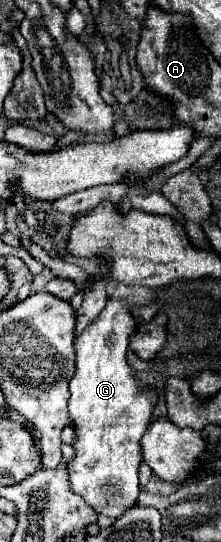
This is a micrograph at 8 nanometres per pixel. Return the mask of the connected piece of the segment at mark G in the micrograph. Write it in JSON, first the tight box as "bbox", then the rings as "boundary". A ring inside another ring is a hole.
{"bbox":[67,301,155,517],"boundary":[[[107,301],[105,309],[101,311],[101,315],[75,339],[75,377],[69,381],[69,391],[71,391],[71,397],[69,397],[69,417],[73,421],[73,429],[75,429],[75,441],[73,441],[73,449],[75,449],[75,457],[71,459],[71,463],[67,465],[67,471],[69,471],[69,487],[71,491],[75,491],[77,495],[81,495],[85,499],[85,503],[89,503],[89,507],[93,507],[97,513],[101,515],[107,515],[107,517],[121,517],[129,507],[135,505],[139,493],[141,493],[141,487],[139,487],[139,477],[137,477],[137,471],[139,471],[139,463],[141,463],[141,447],[139,447],[139,439],[141,435],[145,433],[149,421],[151,421],[151,409],[155,405],[155,391],[149,391],[149,389],[143,389],[137,379],[135,379],[135,371],[129,367],[125,355],[127,355],[127,347],[129,347],[129,335],[133,333],[135,329],[135,321],[131,317],[131,311],[123,305],[123,301]]]}

